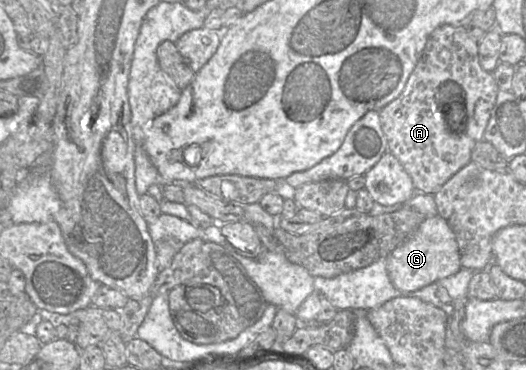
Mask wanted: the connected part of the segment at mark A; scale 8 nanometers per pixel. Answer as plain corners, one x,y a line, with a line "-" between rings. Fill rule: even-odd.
442,25
431,32
402,93
379,111
388,152
410,176
416,192
434,195
456,172
471,162
472,149
483,140
498,92
492,73
480,66
478,43
463,26

